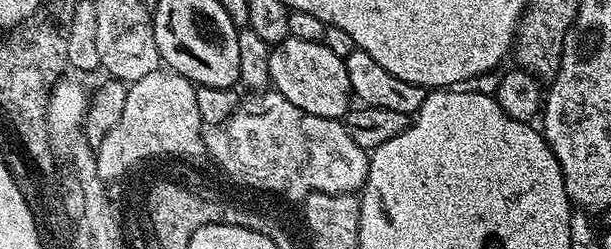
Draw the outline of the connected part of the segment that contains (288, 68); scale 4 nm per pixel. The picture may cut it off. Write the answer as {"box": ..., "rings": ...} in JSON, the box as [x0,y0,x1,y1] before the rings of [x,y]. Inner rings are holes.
{"box":[267,36,352,118],"rings":[[[288,36],[269,50],[267,59],[269,84],[273,92],[284,95],[288,103],[296,103],[302,113],[321,117],[345,118],[351,108],[352,94],[346,75],[346,64],[322,41],[306,42]]]}

